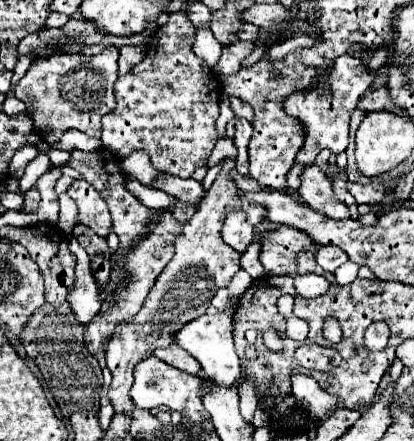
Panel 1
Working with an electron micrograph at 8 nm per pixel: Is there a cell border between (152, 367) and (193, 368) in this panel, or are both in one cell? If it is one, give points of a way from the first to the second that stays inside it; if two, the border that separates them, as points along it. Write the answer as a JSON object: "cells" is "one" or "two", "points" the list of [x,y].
{"cells":"two","points":[[153,354],[158,359],[164,361],[164,363],[180,369],[180,371],[185,371],[190,375],[200,375]]}

